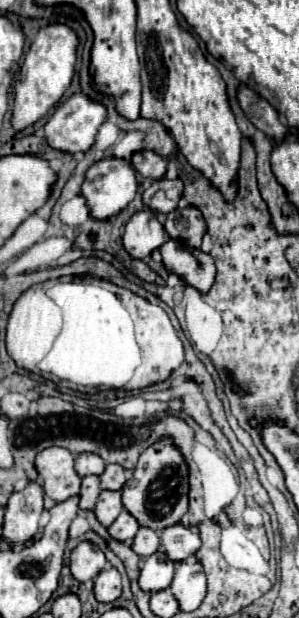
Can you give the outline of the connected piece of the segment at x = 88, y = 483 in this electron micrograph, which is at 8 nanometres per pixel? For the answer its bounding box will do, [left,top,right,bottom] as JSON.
[80,476,100,510]

